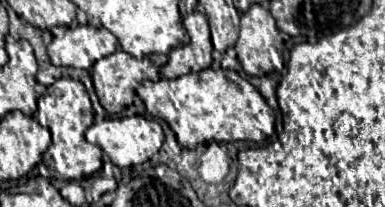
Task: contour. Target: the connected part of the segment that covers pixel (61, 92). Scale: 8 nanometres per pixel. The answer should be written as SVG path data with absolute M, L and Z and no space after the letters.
M61 78L55 84L47 88L47 94L38 99L38 108L35 114L36 120L43 127L48 128L53 136L47 151L43 157L51 157L51 166L63 180L83 180L93 176L103 166L103 150L95 144L89 144L85 140L85 130L93 124L93 108L91 100L87 96L85 86L79 80L73 78Z

